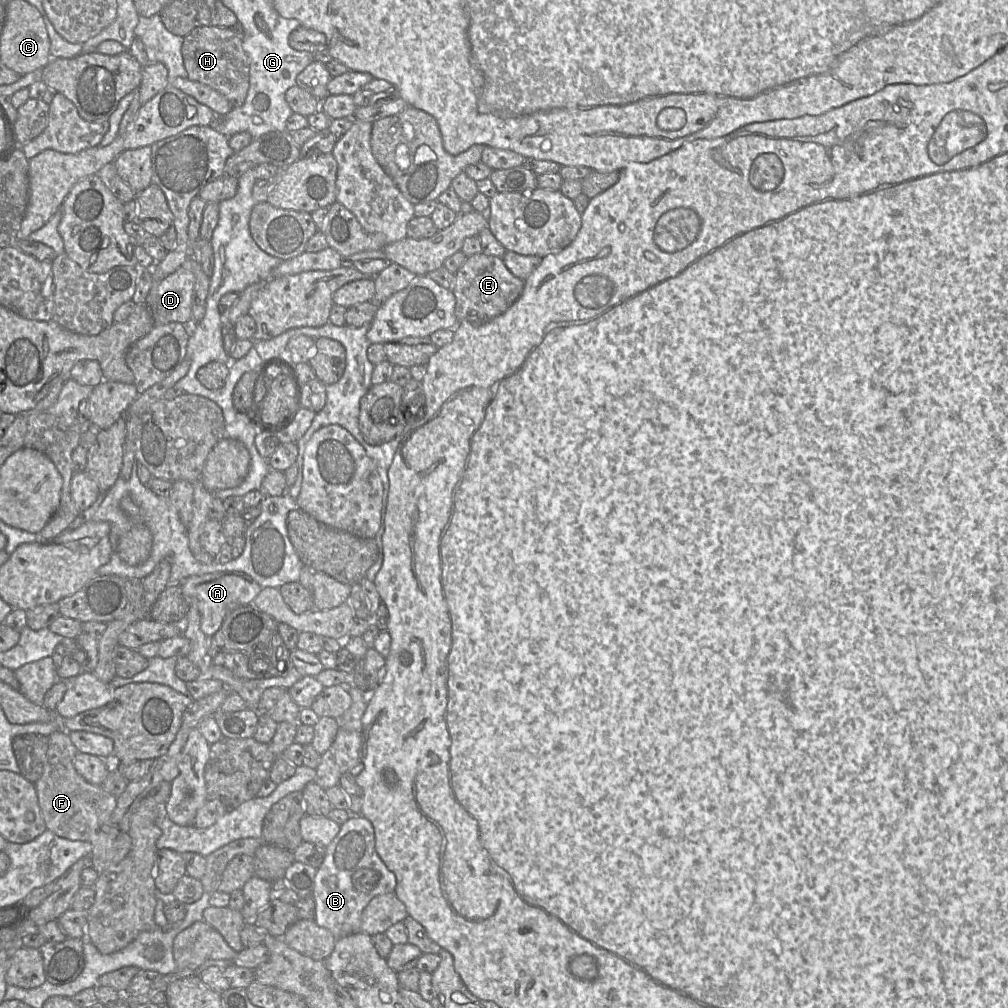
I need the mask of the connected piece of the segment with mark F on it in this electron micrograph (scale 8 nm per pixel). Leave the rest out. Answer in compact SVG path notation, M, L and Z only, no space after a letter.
M57 729L49 736L49 747L45 757L45 766L42 775L34 783L41 814L46 828L56 835L69 840L90 842L92 851L90 865L100 874L111 866L122 861L131 848L131 838L128 833L122 832L112 823L112 813L116 807L117 797L108 793L102 785L87 782L74 767L74 757L78 752L73 745L69 734L64 729Z

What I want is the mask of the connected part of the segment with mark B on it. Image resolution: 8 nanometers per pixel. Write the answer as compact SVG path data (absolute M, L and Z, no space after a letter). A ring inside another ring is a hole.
M352 814L341 825L339 833L326 847L326 855L317 869L313 888L315 921L328 929L336 939L357 933L362 912L375 896L395 892L396 876L385 865L375 849L372 823L361 814Z

